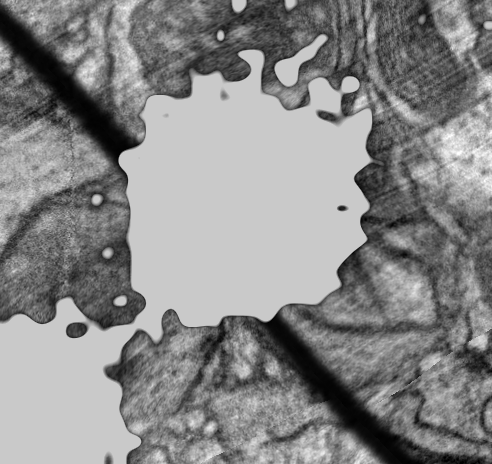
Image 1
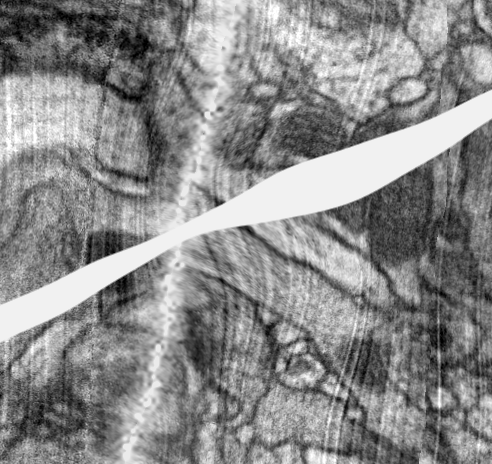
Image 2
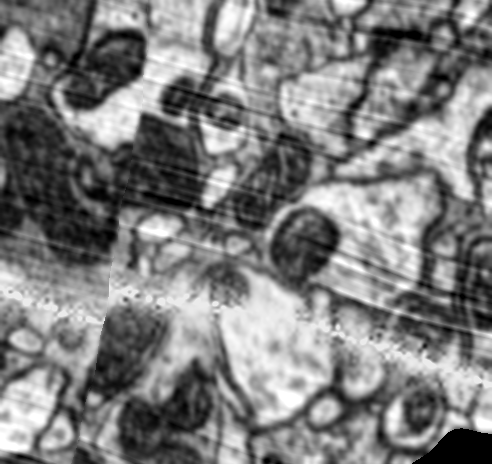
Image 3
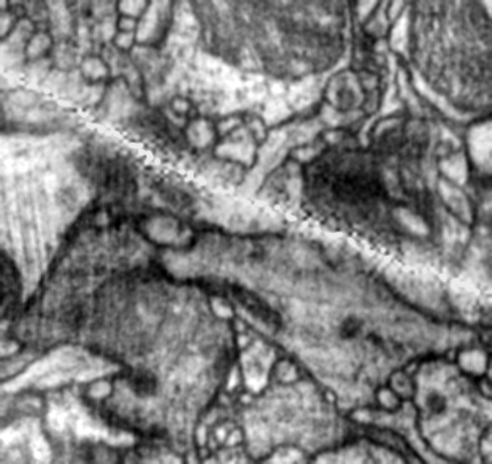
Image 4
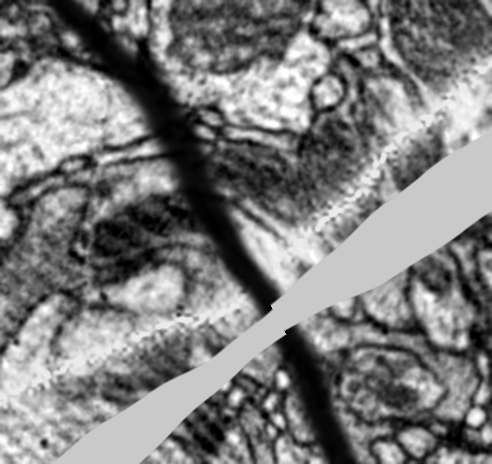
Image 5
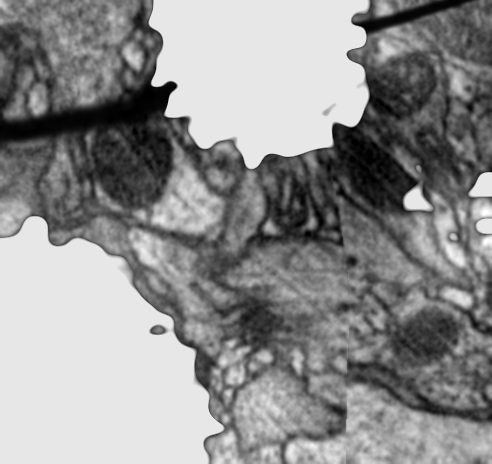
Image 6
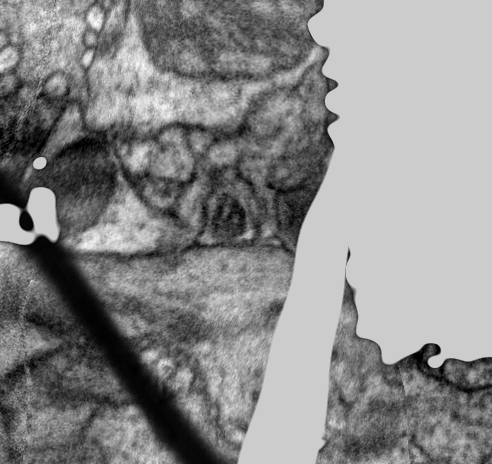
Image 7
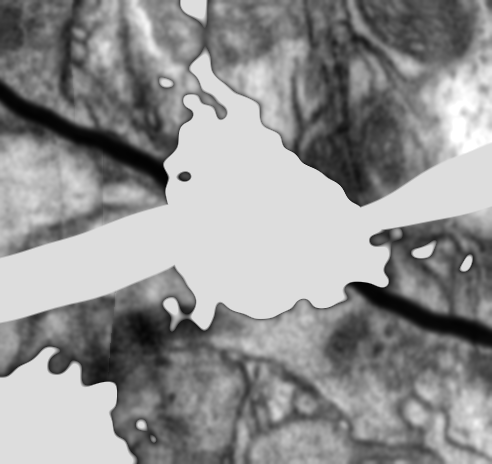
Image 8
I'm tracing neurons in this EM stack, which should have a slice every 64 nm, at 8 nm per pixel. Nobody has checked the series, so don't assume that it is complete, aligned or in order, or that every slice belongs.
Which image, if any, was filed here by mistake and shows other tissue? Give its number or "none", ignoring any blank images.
3

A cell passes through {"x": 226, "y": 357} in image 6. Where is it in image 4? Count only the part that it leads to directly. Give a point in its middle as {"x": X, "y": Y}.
{"x": 231, "y": 382}

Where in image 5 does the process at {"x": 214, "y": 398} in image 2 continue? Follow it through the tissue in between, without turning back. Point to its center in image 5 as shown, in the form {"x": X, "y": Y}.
{"x": 235, "y": 399}

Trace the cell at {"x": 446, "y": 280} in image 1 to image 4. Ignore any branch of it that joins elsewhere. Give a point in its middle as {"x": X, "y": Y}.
{"x": 407, "y": 145}

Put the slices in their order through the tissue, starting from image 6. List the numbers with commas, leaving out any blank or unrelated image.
6, 7, 4, 1, 8, 5, 2

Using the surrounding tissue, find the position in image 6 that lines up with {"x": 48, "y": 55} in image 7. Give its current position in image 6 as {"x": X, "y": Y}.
{"x": 77, "y": 96}

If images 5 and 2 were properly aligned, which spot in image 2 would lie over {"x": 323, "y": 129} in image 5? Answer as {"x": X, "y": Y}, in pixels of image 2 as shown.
{"x": 391, "y": 116}

